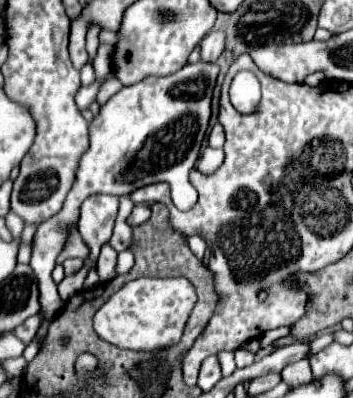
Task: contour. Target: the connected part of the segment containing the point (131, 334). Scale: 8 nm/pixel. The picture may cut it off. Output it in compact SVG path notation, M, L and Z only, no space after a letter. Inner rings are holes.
M137 279L129 281L119 289L97 313L95 313L95 331L101 339L125 347L131 351L155 351L177 345L183 335L183 327L189 315L189 303L193 303L193 287L187 281L179 279Z

